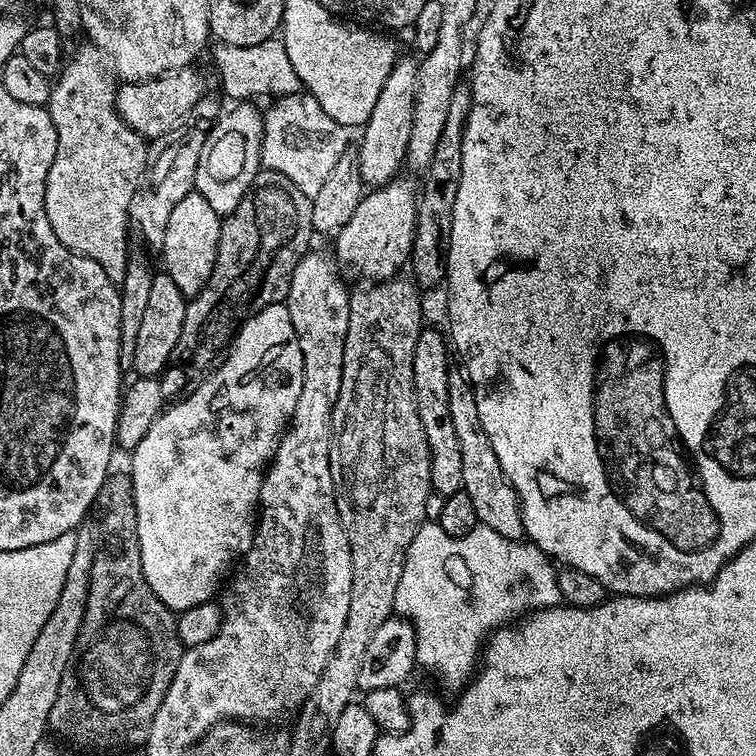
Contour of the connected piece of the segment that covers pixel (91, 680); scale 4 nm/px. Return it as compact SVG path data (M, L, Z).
M109 475L100 491L100 500L104 504L104 513L98 519L99 540L93 569L90 570L85 617L82 618L72 661L64 667L58 698L54 698L54 707L50 709L48 726L53 733L57 732L55 735L61 741L69 740L76 748L108 752L111 748L124 748L127 744L140 746L147 741L154 714L158 714L158 706L162 706L162 698L166 698L166 690L186 649L178 638L177 613L167 608L158 594L150 590L142 574L142 550L138 546L138 518L131 475Z

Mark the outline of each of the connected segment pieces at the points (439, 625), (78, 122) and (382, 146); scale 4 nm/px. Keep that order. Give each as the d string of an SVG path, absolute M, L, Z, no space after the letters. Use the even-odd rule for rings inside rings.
M426 522L418 530L418 534L414 534L414 542L410 542L408 553L406 554L406 562L402 566L402 579L398 581L398 594L396 595L396 612L405 620L409 620L416 631L416 659L421 665L424 664L428 668L433 668L436 672L444 675L444 684L452 691L452 694L459 693L471 681L474 673L478 668L478 661L482 656L482 649L489 636L496 631L497 628L505 627L515 616L523 617L525 614L539 612L542 608L555 608L561 603L560 591L558 590L558 582L556 581L557 569L554 567L553 561L541 549L531 542L521 542L519 540L511 540L504 538L502 534L498 534L498 530L490 530L490 526L480 524L474 530L470 530L470 534L465 536L451 536L446 534L446 530L442 530L442 526L438 522Z
M84 42L84 45L71 56L72 53L63 61L46 105L58 134L58 150L54 154L50 174L46 178L46 218L50 218L54 234L58 234L58 238L70 251L98 262L98 266L106 270L106 278L120 286L130 257L128 200L126 195L124 196L124 152L138 151L140 144L142 145L142 138L130 126L126 126L126 122L118 114L118 84L100 49L91 42Z
M397 59L390 70L390 78L382 85L382 94L374 102L370 118L362 125L360 136L360 173L365 185L381 186L401 175L400 167L405 167L410 146L410 128L414 126L414 98L416 97L417 61Z

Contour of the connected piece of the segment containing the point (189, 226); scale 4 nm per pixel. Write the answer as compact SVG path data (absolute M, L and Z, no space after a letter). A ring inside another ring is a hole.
M192 191L174 206L170 213L170 222L166 225L166 242L162 249L164 255L163 271L178 285L178 290L186 298L196 296L206 286L210 274L214 270L214 262L218 254L218 238L222 217L210 207L210 202L202 198L198 191Z

